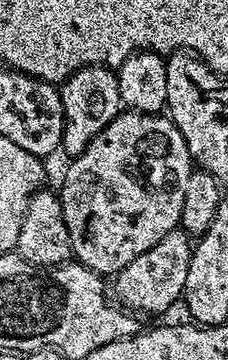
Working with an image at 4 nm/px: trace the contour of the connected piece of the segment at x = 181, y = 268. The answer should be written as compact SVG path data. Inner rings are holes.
M175 229L170 231L159 243L152 245L152 249L148 249L148 253L140 253L140 257L136 257L136 261L132 261L122 271L119 271L112 283L112 291L116 296L117 302L121 304L127 312L139 313L143 311L146 315L162 315L174 302L183 298L182 290L184 289L184 281L188 281L188 265L190 264L190 252L192 250L191 238L184 234L181 230Z

